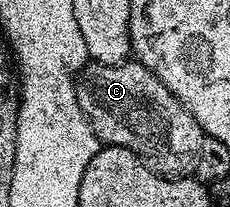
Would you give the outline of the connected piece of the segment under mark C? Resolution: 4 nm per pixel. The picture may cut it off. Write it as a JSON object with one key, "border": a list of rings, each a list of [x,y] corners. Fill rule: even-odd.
{"border":[[[128,59],[120,65],[88,64],[78,78],[75,90],[81,111],[104,146],[116,145],[133,151],[154,173],[168,179],[194,174],[197,151],[201,151],[201,139],[205,136],[203,129],[190,111],[173,96],[169,87],[165,87],[165,83],[161,83],[161,79],[157,79],[157,75],[153,75],[153,71],[139,61]]]}

